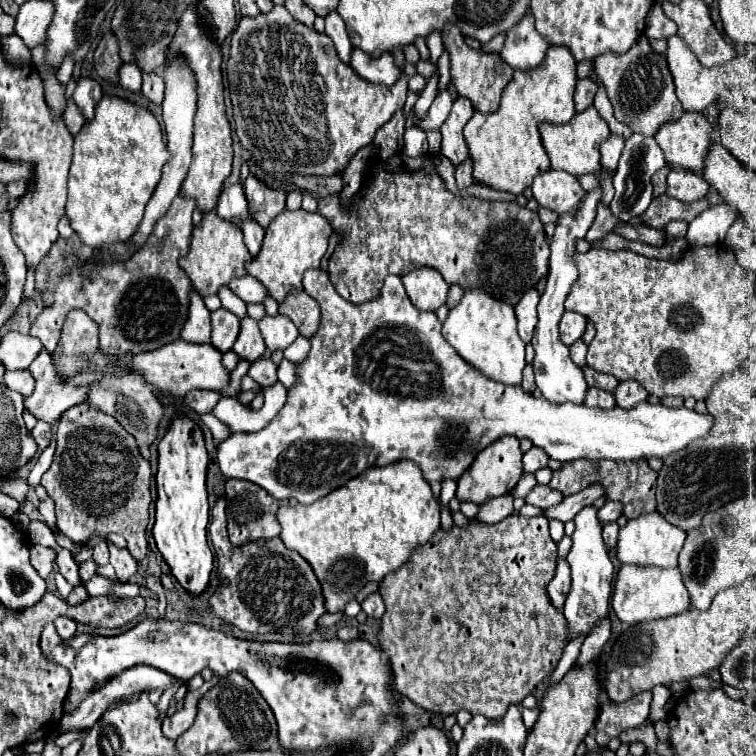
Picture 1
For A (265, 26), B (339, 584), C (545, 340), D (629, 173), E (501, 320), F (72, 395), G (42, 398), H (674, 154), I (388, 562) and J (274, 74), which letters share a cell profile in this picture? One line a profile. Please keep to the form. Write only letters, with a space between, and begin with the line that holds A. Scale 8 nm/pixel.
A J
B I
C
D
E
F G
H

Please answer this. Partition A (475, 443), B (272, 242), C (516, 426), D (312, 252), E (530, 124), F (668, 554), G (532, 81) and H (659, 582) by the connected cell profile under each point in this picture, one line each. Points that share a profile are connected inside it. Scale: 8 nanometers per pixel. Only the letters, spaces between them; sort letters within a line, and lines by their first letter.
A C
B D
E G
F
H

